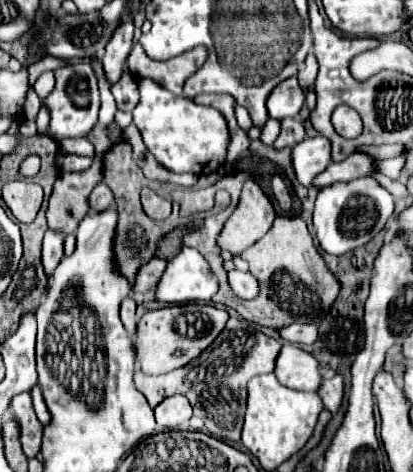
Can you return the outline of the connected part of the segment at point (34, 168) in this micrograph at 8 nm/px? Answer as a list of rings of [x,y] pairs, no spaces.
[[[28,156],[24,162],[22,162],[22,166],[20,166],[20,172],[24,174],[24,176],[36,176],[38,174],[38,170],[40,170],[40,158],[38,156]]]

